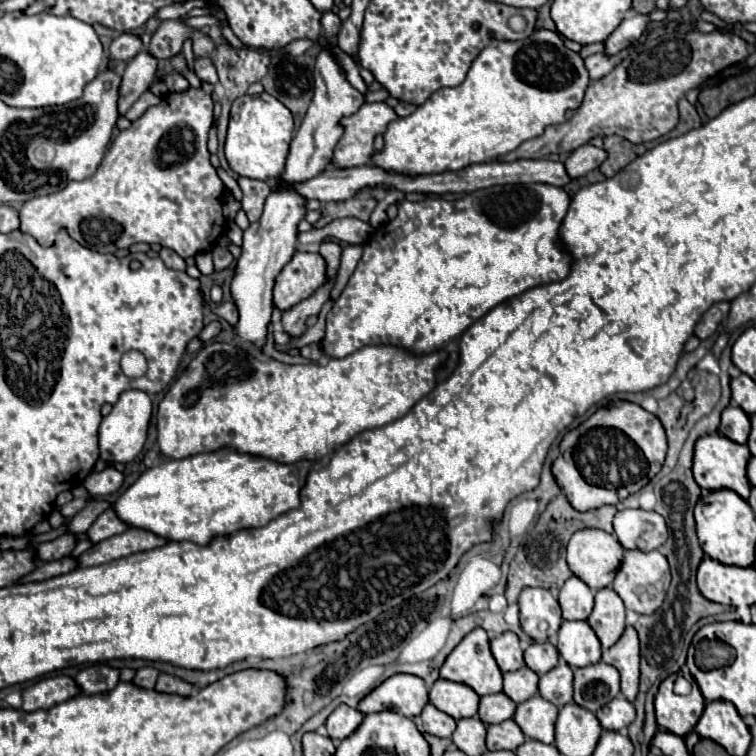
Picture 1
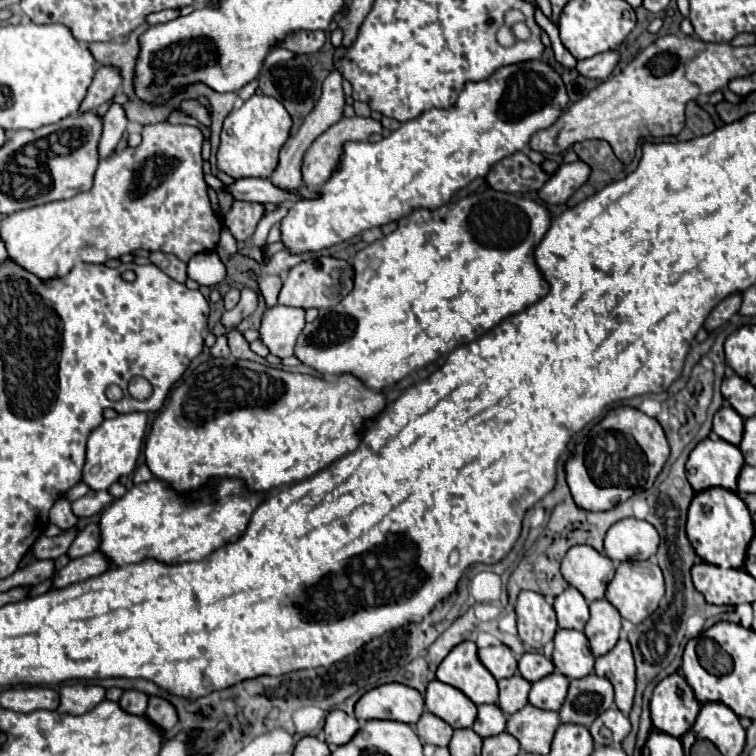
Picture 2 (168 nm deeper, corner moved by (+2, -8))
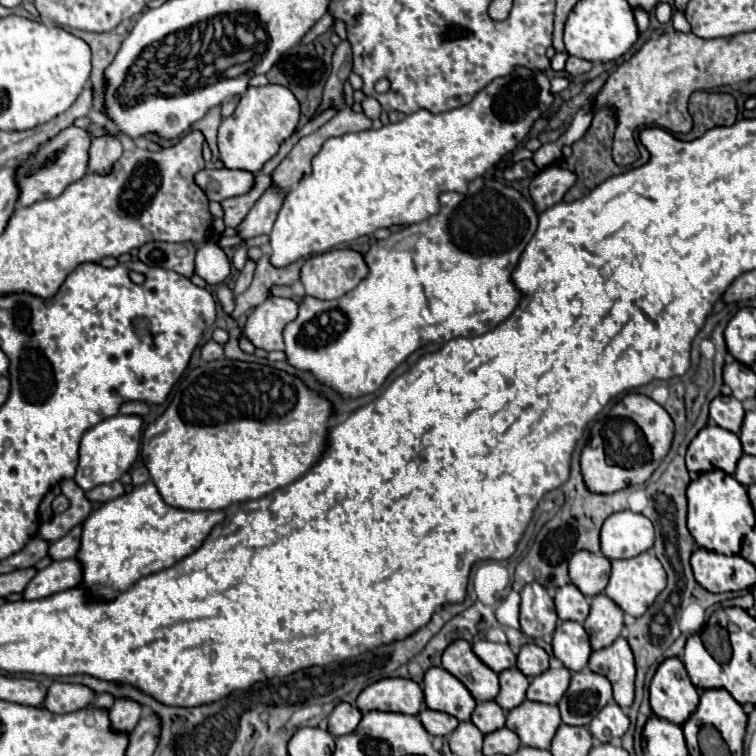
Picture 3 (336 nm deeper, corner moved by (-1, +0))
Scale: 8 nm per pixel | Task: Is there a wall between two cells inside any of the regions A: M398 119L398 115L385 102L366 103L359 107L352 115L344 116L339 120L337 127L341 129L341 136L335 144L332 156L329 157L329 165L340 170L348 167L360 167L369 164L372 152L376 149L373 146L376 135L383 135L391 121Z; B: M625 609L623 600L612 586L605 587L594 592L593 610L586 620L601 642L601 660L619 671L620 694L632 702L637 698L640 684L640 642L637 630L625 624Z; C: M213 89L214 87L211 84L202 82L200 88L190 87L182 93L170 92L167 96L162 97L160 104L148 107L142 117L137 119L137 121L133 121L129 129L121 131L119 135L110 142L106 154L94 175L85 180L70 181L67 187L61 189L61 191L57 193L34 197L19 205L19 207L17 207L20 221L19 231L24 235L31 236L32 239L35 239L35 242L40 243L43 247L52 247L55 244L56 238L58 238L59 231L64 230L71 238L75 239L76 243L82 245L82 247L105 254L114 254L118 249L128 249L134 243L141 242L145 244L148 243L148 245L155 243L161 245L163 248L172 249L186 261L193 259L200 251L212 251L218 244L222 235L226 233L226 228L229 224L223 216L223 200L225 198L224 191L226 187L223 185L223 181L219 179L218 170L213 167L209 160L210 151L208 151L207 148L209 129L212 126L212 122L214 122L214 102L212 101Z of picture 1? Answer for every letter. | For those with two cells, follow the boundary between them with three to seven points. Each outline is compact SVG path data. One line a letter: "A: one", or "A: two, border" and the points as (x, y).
A: one
B: two, border (626, 626), (618, 639), (611, 646), (602, 650)
C: one

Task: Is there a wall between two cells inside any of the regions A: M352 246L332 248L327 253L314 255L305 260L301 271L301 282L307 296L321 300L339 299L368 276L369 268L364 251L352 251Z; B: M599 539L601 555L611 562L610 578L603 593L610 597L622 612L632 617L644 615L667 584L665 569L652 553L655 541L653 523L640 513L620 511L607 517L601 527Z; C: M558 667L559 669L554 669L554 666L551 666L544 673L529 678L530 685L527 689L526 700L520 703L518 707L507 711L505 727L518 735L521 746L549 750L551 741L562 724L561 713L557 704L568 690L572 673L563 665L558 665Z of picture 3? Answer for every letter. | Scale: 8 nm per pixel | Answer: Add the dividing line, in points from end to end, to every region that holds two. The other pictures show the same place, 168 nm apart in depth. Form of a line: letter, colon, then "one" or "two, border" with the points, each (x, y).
A: one
B: two, border (651, 551), (640, 552), (630, 558), (614, 559), (611, 562)
C: two, border (526, 700), (536, 700), (556, 705)

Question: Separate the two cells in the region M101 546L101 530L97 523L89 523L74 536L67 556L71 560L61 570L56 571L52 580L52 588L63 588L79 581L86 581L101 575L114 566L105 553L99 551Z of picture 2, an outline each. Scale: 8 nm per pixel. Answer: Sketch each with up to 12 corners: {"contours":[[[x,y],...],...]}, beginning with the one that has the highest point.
{"contours":[[[91,522],[74,536],[70,559],[84,557],[101,546],[100,526]],[[101,551],[71,559],[56,571],[52,588],[86,581],[114,564]]]}

